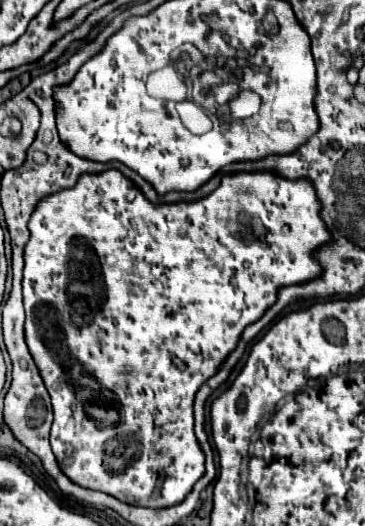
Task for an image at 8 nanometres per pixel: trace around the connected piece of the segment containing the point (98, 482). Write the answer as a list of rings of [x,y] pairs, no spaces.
[[[107,169],[103,173],[83,173],[75,187],[43,197],[31,213],[27,227],[31,231],[31,237],[24,249],[23,303],[27,315],[24,323],[25,341],[51,395],[55,415],[51,425],[51,447],[61,471],[73,483],[85,489],[113,495],[115,499],[131,505],[149,509],[179,505],[205,473],[205,455],[193,431],[193,399],[197,389],[219,371],[229,353],[237,347],[245,327],[261,319],[263,313],[277,303],[281,287],[309,283],[323,275],[323,269],[315,261],[313,253],[321,249],[323,243],[327,245],[333,235],[323,223],[321,201],[317,199],[311,179],[291,181],[273,171],[233,173],[223,175],[221,185],[203,199],[155,205],[147,201],[141,189],[135,187],[135,183],[117,169]]]

